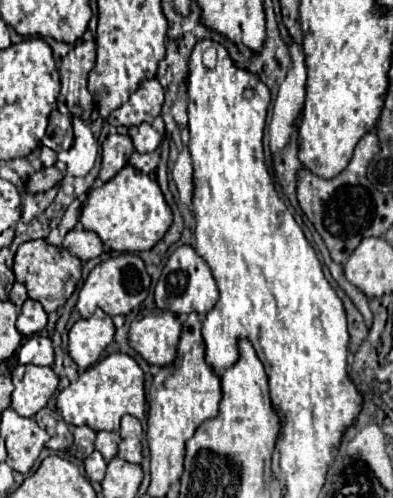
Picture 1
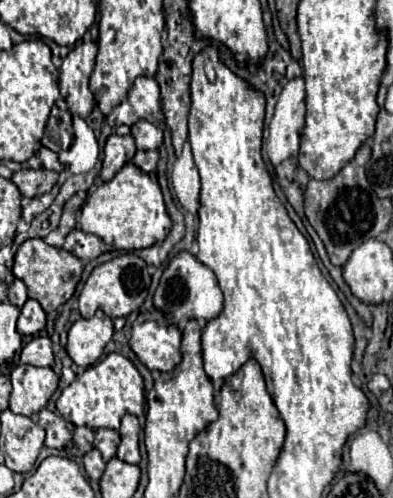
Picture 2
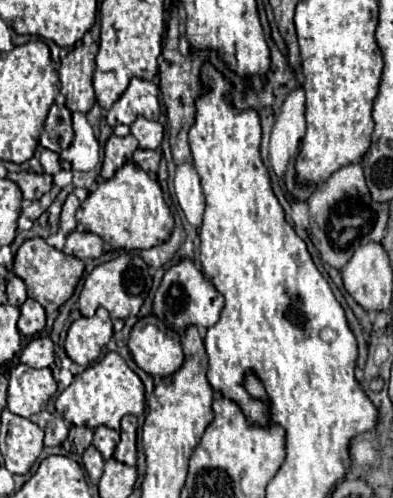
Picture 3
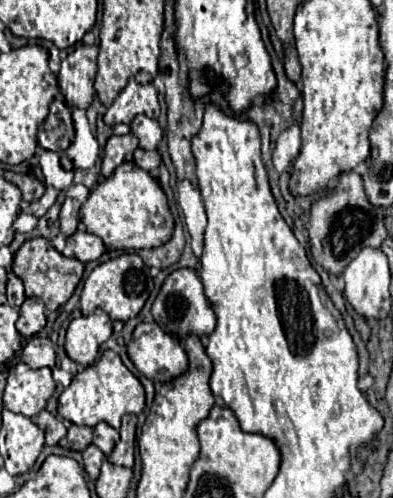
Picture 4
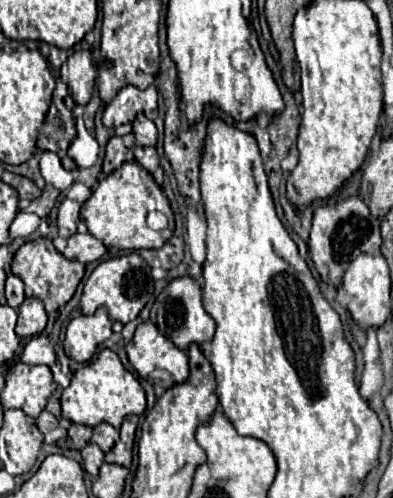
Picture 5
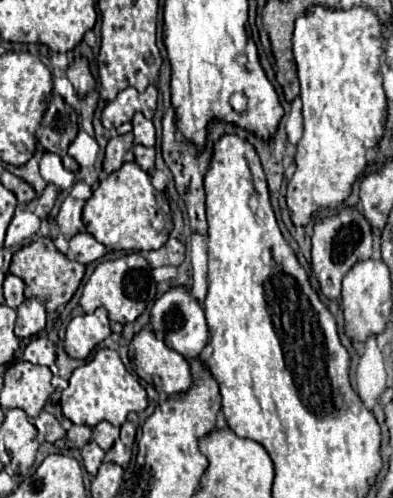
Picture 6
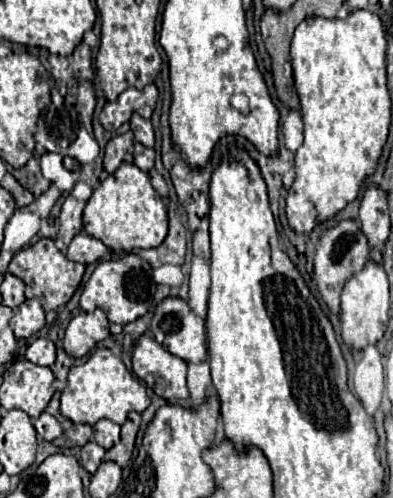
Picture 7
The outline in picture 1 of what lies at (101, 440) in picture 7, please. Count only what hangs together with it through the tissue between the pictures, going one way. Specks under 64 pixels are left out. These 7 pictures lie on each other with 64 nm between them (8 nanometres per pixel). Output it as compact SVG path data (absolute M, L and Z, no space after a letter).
M100 430L96 432L96 450L104 456L106 462L110 462L116 452L118 452L118 444L120 444L120 434L118 432L106 432L106 430Z

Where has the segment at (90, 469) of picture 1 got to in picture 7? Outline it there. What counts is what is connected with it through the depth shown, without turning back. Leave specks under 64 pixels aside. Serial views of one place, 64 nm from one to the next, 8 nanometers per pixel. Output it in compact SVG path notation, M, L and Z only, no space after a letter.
M90 440L86 446L80 448L80 462L82 462L82 466L84 466L90 474L94 474L96 468L98 468L98 464L104 460L104 452L106 452L106 450L104 450L100 444L96 444L94 440Z

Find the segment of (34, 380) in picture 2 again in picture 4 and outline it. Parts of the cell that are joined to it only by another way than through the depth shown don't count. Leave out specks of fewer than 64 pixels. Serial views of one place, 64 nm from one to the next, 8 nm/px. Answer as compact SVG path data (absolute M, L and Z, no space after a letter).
M20 362L8 372L8 384L4 388L4 406L12 412L20 412L32 418L46 408L46 402L54 394L54 390L56 382L52 378L50 368L34 370Z

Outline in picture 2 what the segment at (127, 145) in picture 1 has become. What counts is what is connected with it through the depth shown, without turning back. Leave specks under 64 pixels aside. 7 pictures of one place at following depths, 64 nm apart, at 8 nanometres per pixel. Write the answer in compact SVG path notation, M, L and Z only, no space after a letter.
M112 134L104 146L104 162L100 178L108 182L126 162L132 160L136 151L136 144L131 134L125 136Z

